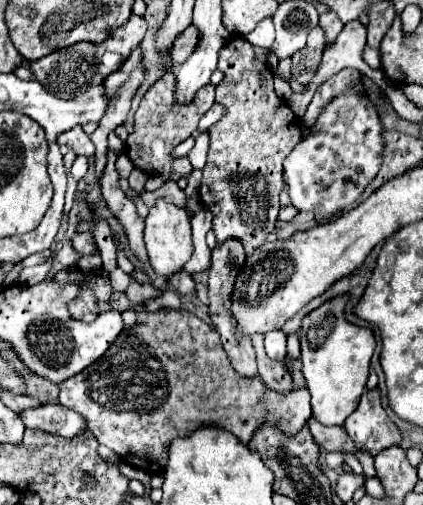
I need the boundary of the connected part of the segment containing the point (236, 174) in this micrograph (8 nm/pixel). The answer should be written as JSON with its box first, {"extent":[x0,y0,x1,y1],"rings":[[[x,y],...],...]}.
{"extent":[200,37,302,255],"rings":[[[244,37],[228,39],[228,43],[218,53],[218,69],[224,71],[224,79],[220,85],[216,85],[216,103],[226,107],[226,115],[208,131],[210,151],[206,167],[202,169],[200,199],[204,203],[204,209],[212,213],[212,231],[216,235],[216,247],[222,245],[224,239],[238,239],[242,241],[246,255],[250,255],[274,231],[280,209],[278,195],[284,189],[282,163],[290,149],[294,149],[294,145],[302,139],[302,127],[298,125],[298,117],[290,111],[286,101],[276,95],[272,85],[272,71],[256,57],[254,47]]]}

